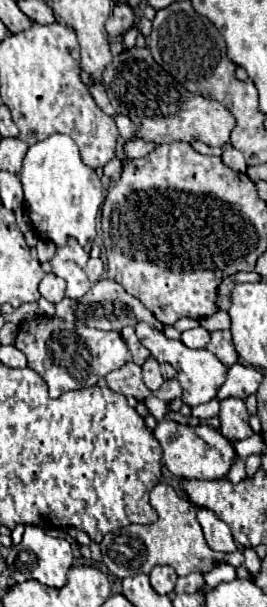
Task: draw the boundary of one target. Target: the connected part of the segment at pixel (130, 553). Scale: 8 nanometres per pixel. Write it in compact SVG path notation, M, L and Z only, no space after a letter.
M156 484L150 490L150 504L158 512L158 522L142 526L142 524L130 524L126 528L120 528L116 532L110 532L104 536L100 542L102 550L102 562L108 566L112 574L118 578L134 576L136 574L136 550L140 552L140 572L150 574L150 570L156 564L168 564L176 570L178 576L186 576L190 572L212 571L217 564L232 564L234 568L244 564L244 556L240 550L232 554L213 551L206 542L202 534L202 526L196 520L196 506L192 506L184 494L174 490L172 486L166 484Z

